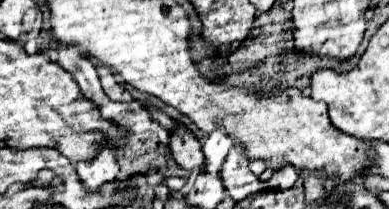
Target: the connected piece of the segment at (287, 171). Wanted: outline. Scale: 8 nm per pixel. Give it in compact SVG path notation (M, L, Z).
M283 164L279 170L273 172L273 176L269 180L269 188L277 188L277 190L289 188L291 184L295 184L295 180L297 180L295 168L291 164Z

